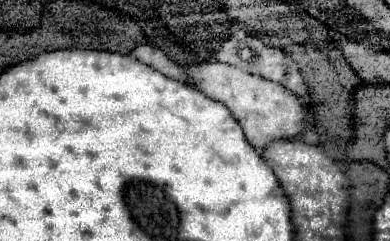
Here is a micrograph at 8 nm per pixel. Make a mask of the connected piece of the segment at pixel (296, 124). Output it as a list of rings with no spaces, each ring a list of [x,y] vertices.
[[[204,61],[196,65],[188,65],[184,67],[184,71],[192,87],[196,87],[210,99],[220,101],[222,105],[230,109],[234,119],[238,119],[238,125],[242,127],[246,141],[254,149],[262,149],[276,139],[294,139],[300,135],[304,127],[302,121],[306,119],[304,105],[294,93],[280,87],[278,83],[270,83],[268,79],[262,79],[244,69],[238,69],[220,61]]]

